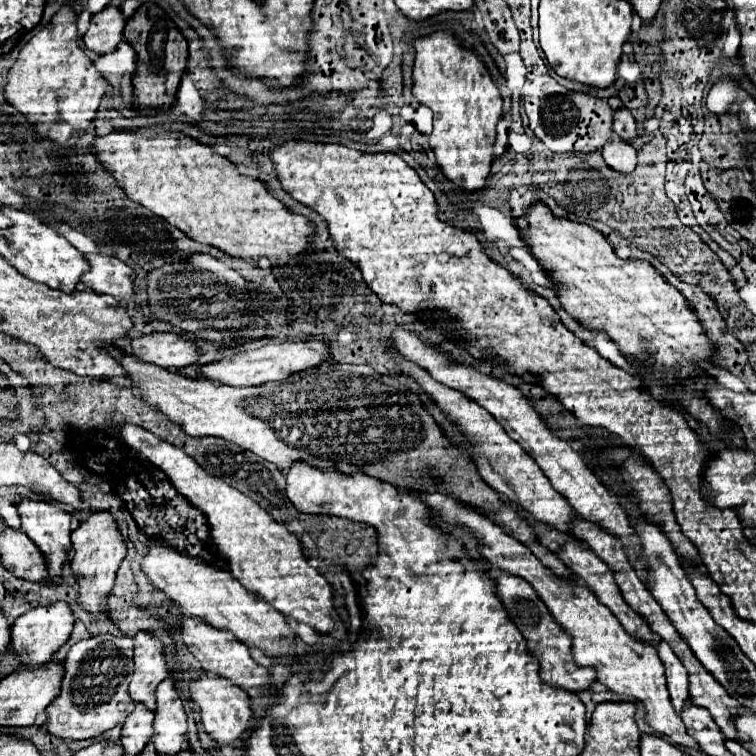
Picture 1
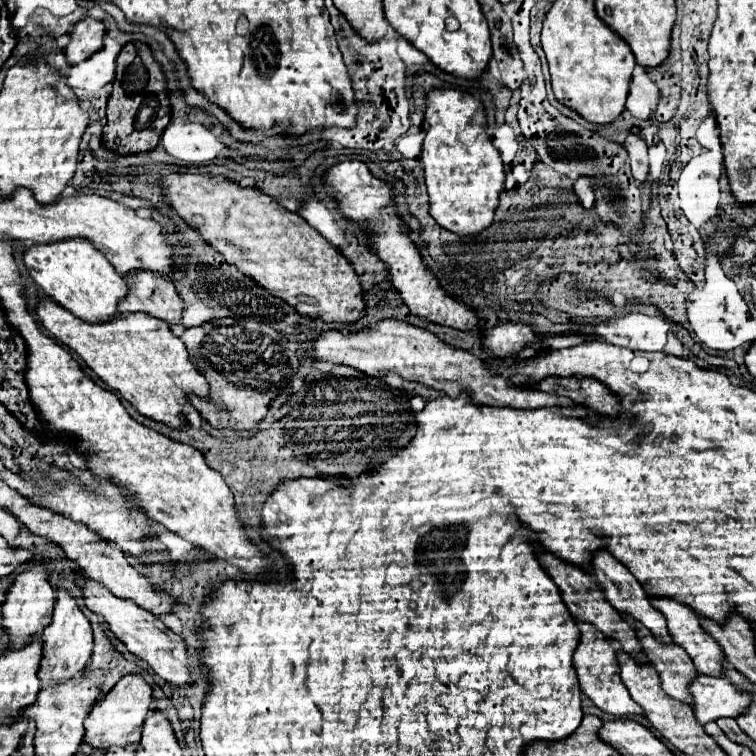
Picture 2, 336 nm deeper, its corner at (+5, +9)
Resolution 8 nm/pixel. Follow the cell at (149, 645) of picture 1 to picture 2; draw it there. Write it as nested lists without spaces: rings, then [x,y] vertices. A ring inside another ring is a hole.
[[[128,674],[124,676],[96,706],[90,710],[88,718],[84,720],[84,742],[92,748],[110,748],[114,744],[134,744],[140,742],[142,724],[146,720],[146,714],[150,710],[152,702],[152,688],[146,684],[146,680],[140,674]]]

